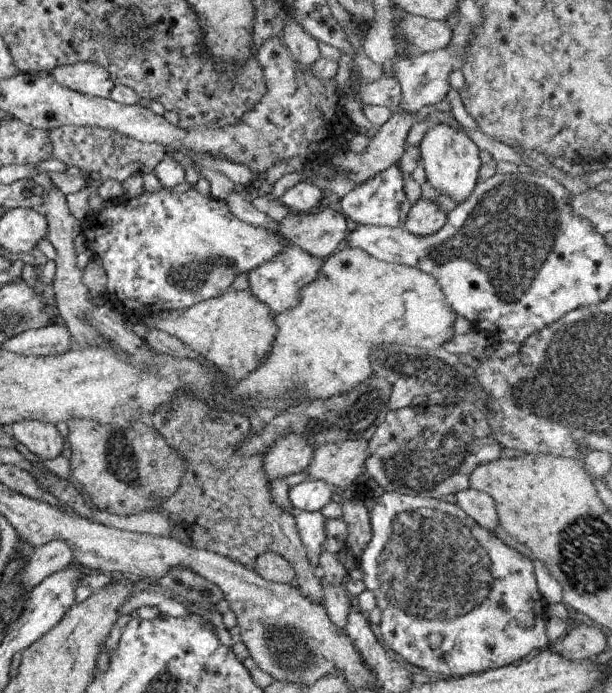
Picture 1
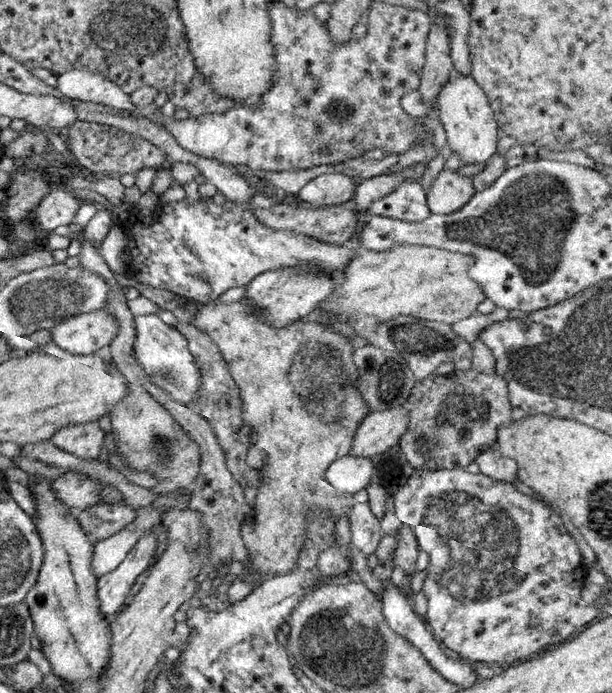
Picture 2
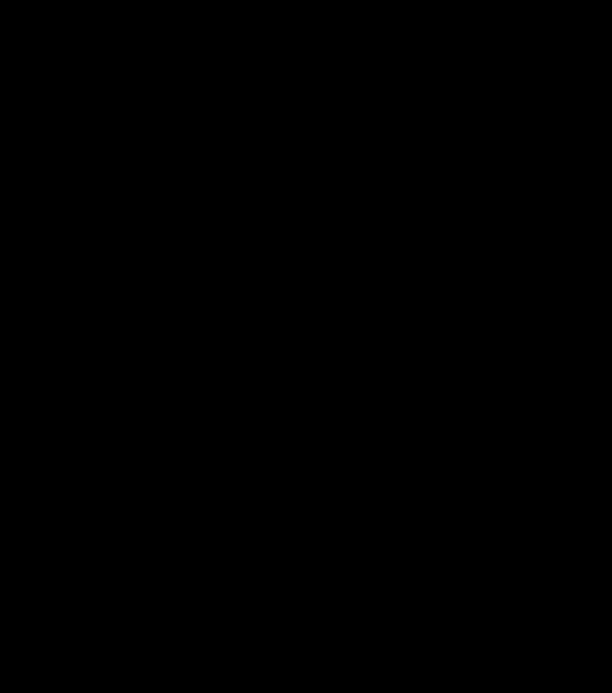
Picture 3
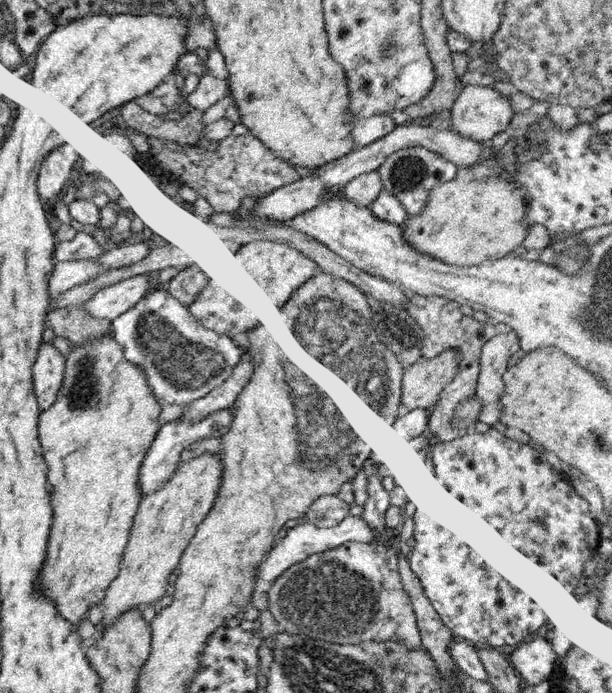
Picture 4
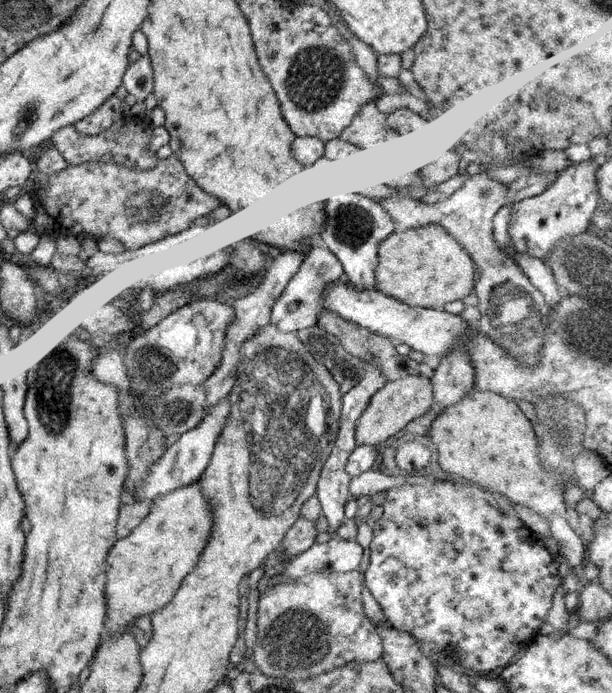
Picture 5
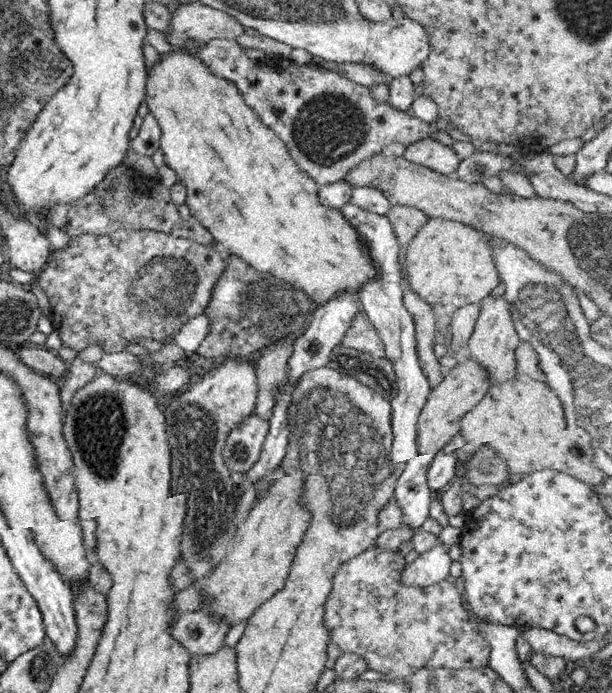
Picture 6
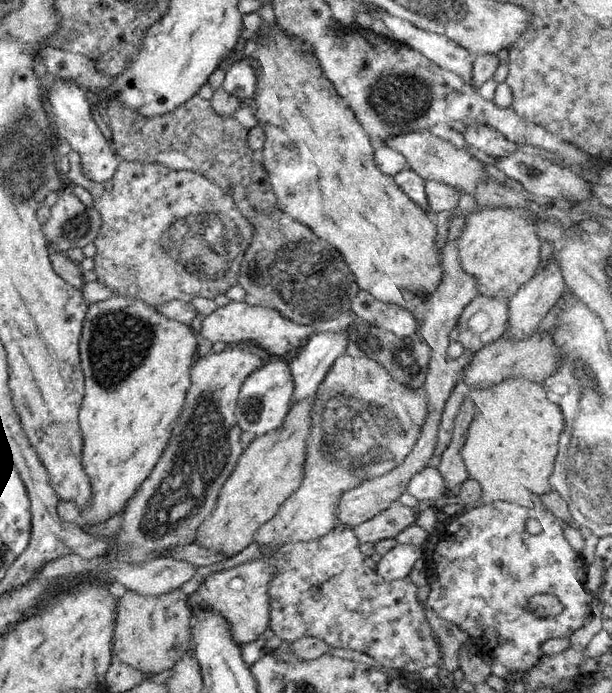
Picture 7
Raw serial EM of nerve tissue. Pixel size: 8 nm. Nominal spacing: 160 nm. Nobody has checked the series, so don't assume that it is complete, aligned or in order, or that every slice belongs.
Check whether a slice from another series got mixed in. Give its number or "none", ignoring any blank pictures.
none

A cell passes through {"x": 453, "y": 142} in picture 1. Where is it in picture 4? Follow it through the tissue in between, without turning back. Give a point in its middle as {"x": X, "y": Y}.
{"x": 473, "y": 0}

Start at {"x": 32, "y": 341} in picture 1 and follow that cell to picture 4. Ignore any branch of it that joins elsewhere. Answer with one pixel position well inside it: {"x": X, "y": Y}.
{"x": 111, "y": 303}

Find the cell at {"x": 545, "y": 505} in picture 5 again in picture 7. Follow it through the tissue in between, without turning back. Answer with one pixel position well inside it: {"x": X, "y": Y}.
{"x": 508, "y": 433}

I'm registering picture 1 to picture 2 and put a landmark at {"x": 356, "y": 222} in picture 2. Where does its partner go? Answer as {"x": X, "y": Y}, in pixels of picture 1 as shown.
{"x": 341, "y": 232}

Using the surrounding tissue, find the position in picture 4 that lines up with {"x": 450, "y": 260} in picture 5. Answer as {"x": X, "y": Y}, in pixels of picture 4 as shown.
{"x": 513, "y": 206}

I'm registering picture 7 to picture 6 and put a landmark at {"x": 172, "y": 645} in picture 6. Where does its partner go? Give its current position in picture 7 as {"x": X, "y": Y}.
{"x": 119, "y": 586}

